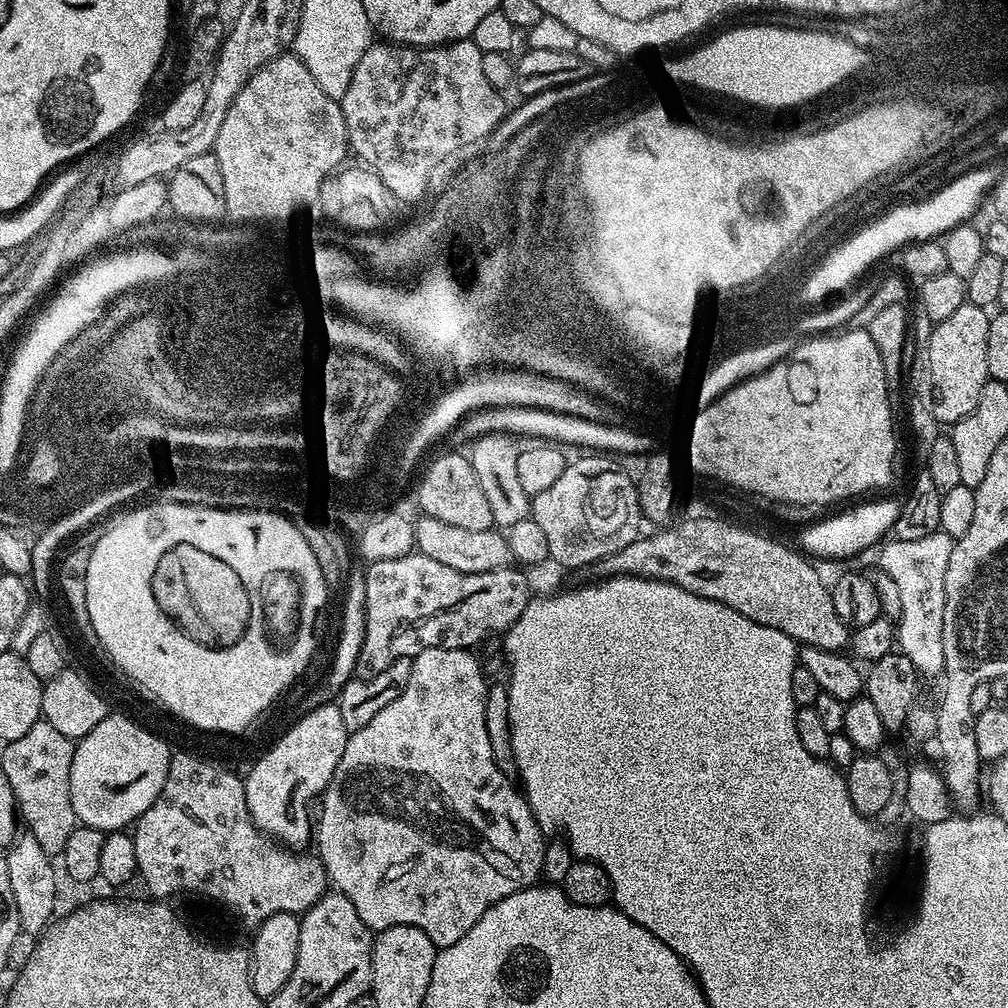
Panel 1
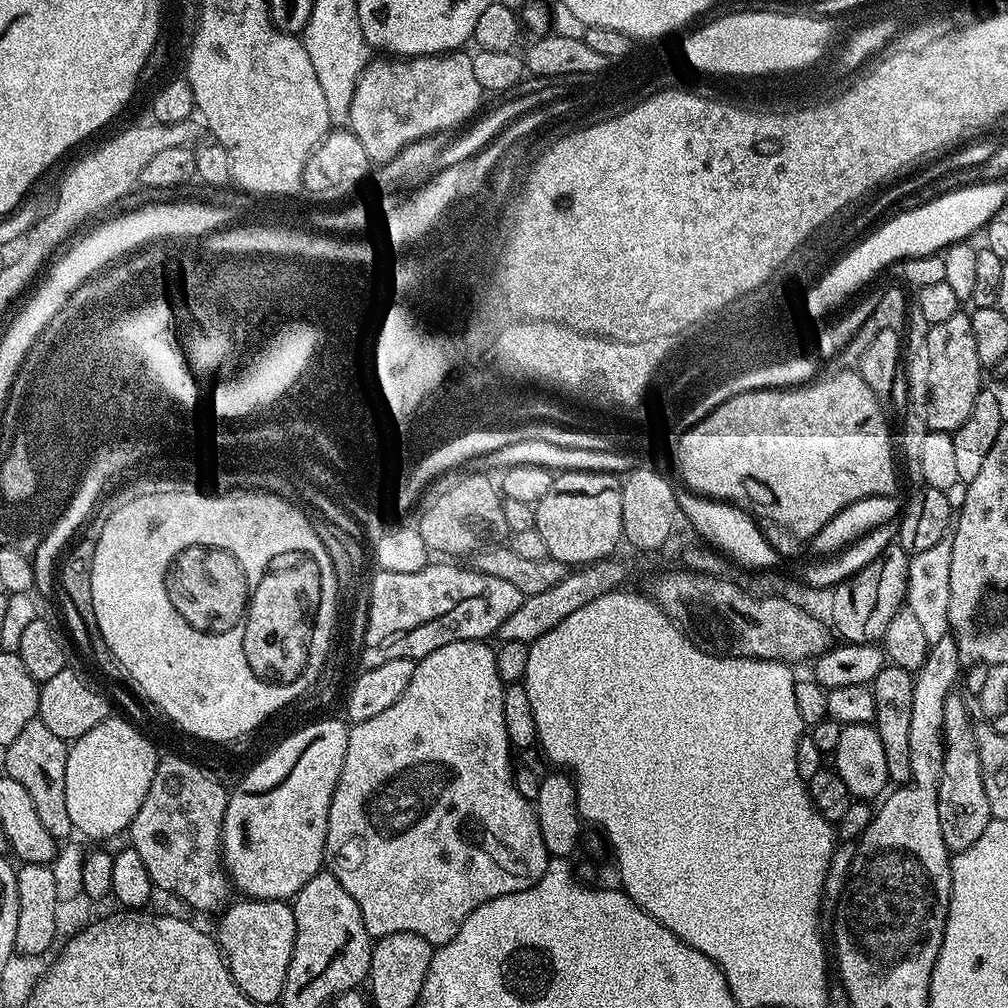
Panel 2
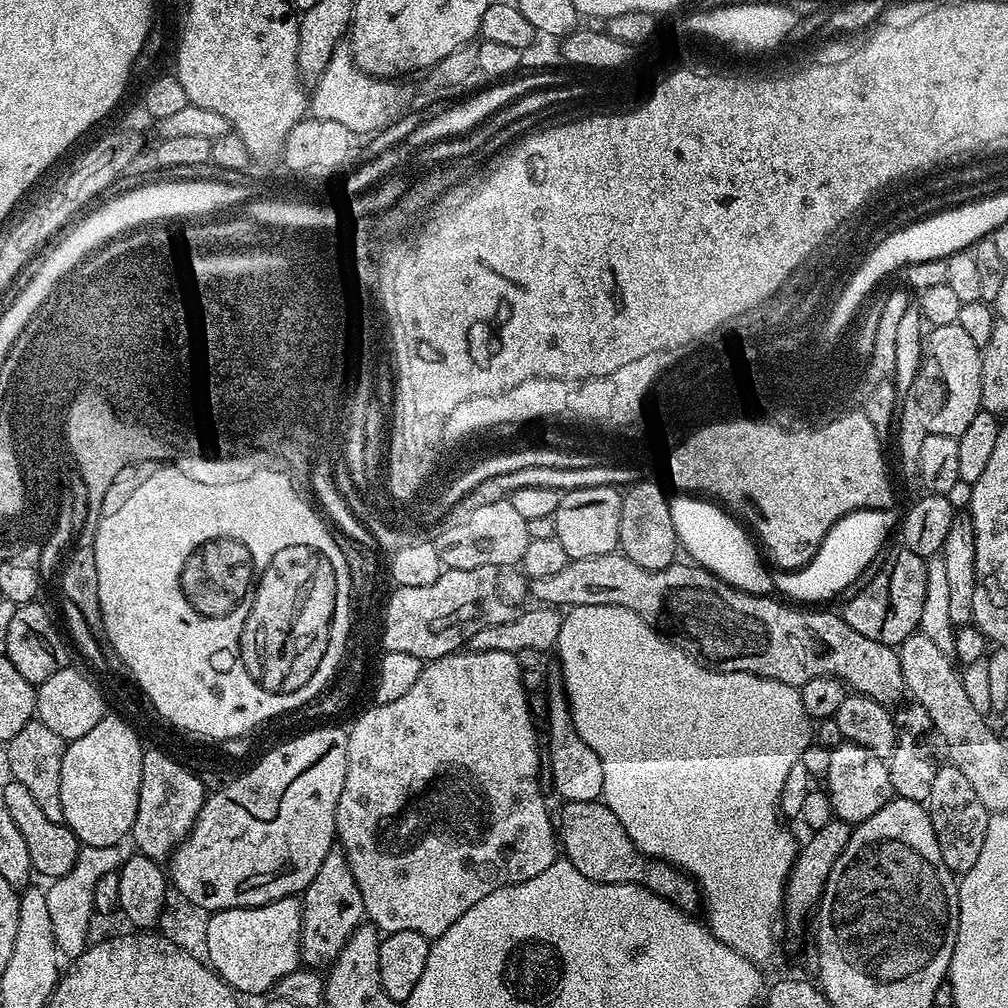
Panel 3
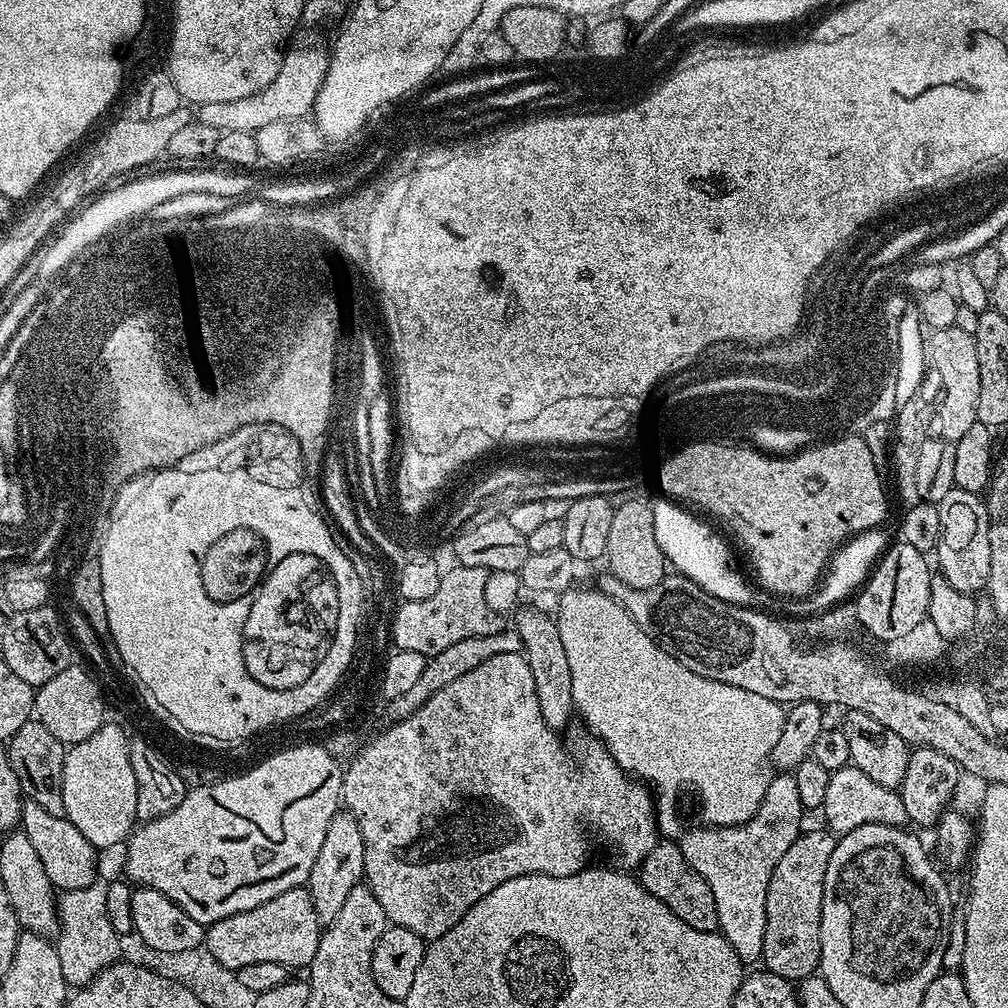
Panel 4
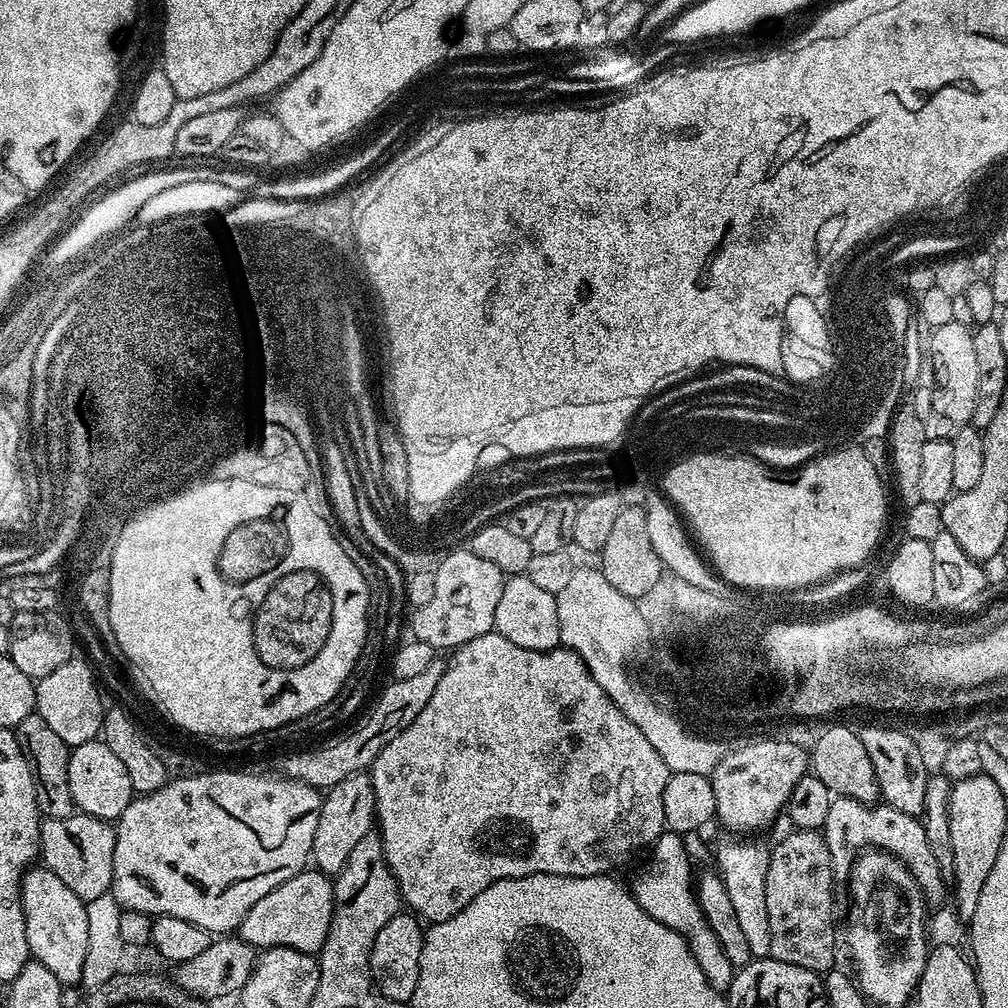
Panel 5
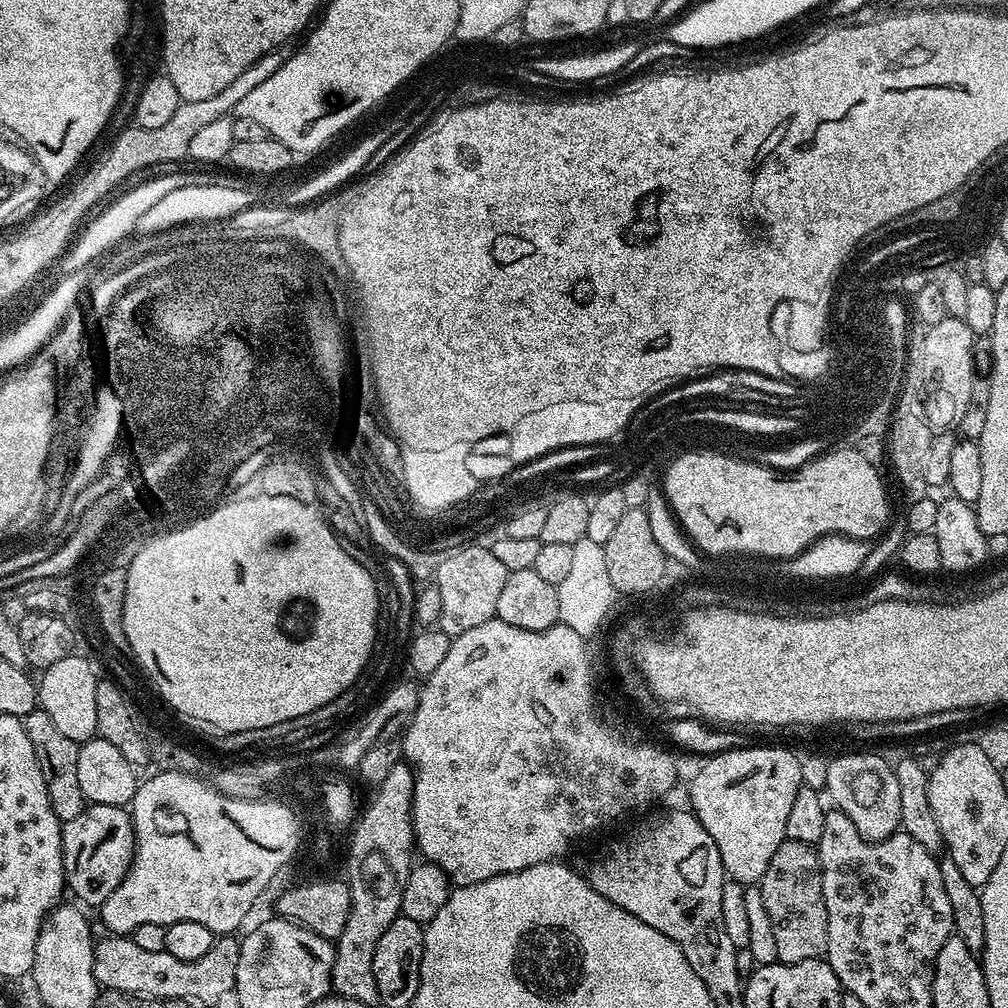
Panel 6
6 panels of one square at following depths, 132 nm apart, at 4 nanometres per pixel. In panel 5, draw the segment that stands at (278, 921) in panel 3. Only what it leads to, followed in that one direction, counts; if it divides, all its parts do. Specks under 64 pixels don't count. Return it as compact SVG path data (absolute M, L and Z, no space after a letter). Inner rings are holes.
M305 870L294 874L294 878L286 878L282 886L274 886L266 898L254 902L250 906L250 914L242 918L238 935L241 940L252 945L257 950L266 948L293 948L299 952L319 953L321 946L326 942L326 934L330 934L330 922L334 914L334 890L333 881L319 870Z

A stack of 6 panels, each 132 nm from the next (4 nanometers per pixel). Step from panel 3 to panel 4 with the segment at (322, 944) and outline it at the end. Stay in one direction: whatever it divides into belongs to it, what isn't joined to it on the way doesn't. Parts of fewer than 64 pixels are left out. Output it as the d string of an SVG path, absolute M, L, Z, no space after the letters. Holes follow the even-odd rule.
M337 810L334 818L330 818L330 826L318 850L318 858L314 858L314 870L310 870L306 885L310 902L314 902L314 914L320 919L321 925L334 922L334 917L342 910L350 890L364 880L365 858L366 850L362 842L362 832L358 830L358 822L351 812Z

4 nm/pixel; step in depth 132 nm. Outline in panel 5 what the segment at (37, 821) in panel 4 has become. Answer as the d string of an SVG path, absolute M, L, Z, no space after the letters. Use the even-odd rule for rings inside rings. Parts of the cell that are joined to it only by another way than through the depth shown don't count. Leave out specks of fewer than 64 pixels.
M73 814L61 820L45 819L40 825L40 856L43 867L54 870L78 898L85 902L107 893L112 887L116 829L107 820Z

